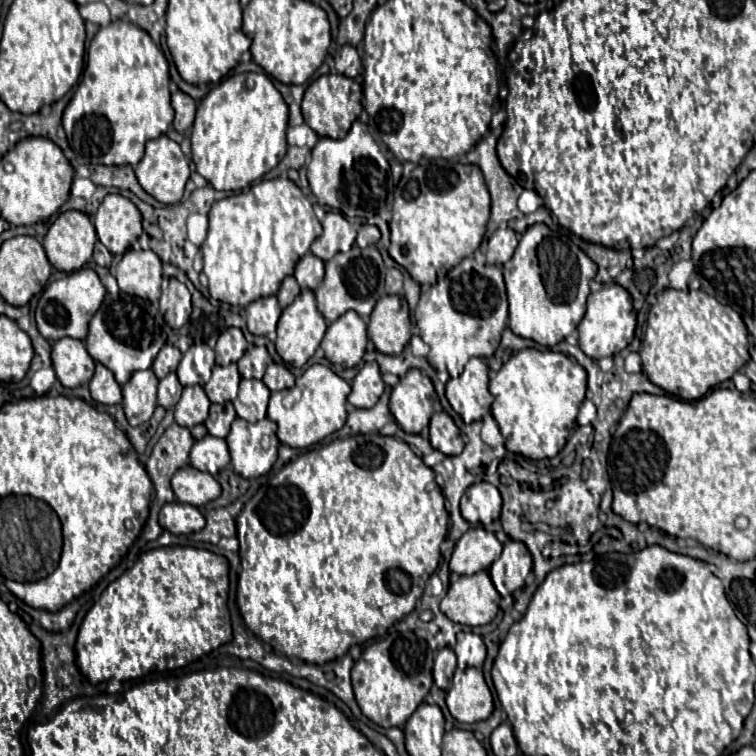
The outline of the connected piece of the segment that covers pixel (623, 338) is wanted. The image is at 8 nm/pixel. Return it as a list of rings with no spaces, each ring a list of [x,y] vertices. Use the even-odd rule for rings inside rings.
[[[610,284],[588,296],[584,318],[578,324],[578,334],[580,334],[578,344],[584,350],[584,354],[592,360],[614,356],[632,342],[634,328],[636,328],[636,314],[632,308],[630,294],[622,286]]]

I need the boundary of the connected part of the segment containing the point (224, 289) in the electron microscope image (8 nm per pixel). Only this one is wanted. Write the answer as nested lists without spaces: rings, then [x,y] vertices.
[[[272,178],[256,182],[249,188],[222,198],[212,204],[208,212],[210,232],[200,246],[204,258],[204,274],[208,278],[208,290],[214,300],[232,304],[232,306],[248,306],[250,302],[266,296],[274,296],[286,276],[294,274],[294,266],[300,258],[310,252],[312,242],[320,236],[322,228],[316,220],[312,199],[302,194],[302,190],[290,182],[288,178]]]

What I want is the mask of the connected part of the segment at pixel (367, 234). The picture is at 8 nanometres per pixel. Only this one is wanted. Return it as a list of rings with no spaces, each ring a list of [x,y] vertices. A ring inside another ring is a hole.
[[[364,224],[360,230],[358,230],[358,238],[355,243],[360,248],[366,248],[366,246],[372,246],[380,240],[380,230],[374,225]]]

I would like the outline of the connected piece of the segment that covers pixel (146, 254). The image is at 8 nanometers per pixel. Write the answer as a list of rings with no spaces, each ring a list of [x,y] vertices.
[[[130,248],[116,266],[116,280],[122,292],[156,302],[160,298],[162,262],[152,250]]]

